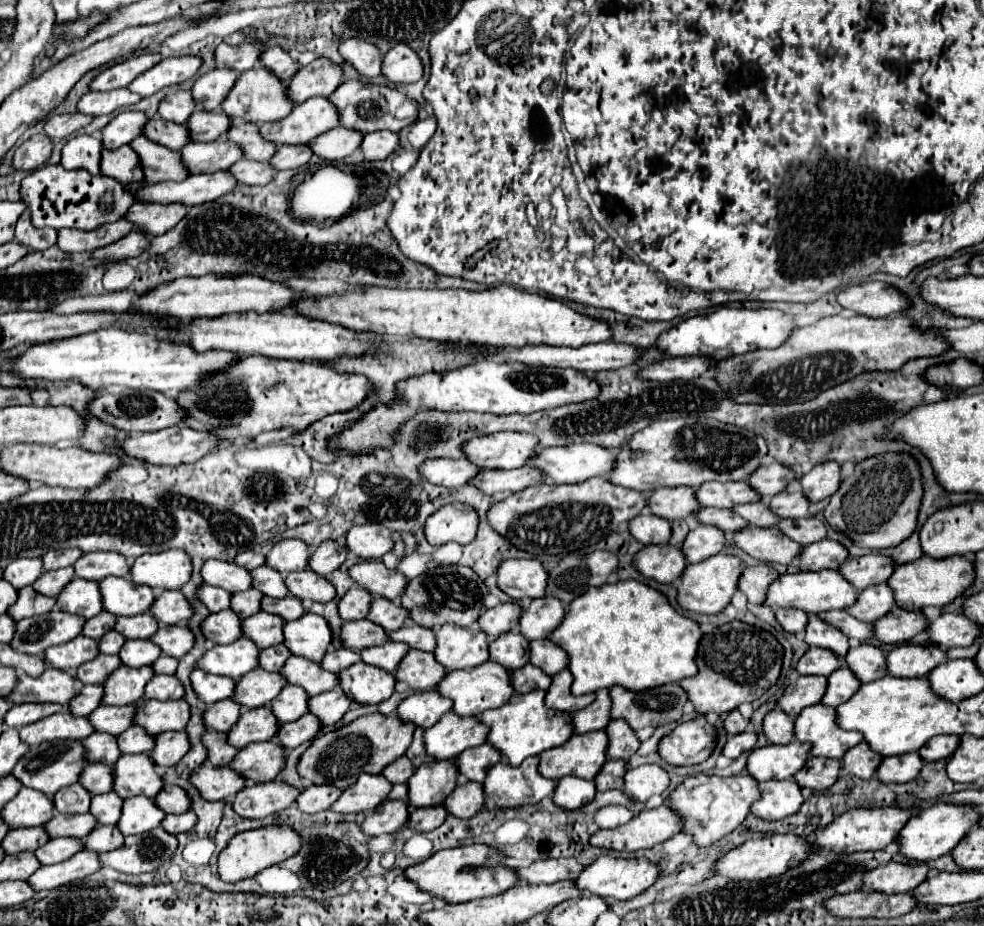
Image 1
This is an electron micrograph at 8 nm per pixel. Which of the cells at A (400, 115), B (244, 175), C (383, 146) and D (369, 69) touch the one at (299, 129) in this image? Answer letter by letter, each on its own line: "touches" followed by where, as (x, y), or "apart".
A: touches (336, 109)
B: apart
C: apart
D: apart

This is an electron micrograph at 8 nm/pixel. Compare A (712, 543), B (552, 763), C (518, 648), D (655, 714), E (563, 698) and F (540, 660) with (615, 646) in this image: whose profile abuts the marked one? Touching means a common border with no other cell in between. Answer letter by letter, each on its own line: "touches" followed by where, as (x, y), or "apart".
A: apart
B: apart
C: apart
D: touches (642, 689)
E: touches (571, 686)
F: touches (561, 648)

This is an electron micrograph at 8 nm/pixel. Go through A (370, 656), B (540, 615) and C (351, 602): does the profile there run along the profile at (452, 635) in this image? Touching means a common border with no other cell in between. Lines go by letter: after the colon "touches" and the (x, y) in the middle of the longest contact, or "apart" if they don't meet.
A: apart
B: apart
C: apart

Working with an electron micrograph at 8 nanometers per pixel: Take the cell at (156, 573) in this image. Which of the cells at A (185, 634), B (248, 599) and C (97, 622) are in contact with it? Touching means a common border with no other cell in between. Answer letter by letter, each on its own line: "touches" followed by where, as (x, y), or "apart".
A: apart
B: apart
C: apart

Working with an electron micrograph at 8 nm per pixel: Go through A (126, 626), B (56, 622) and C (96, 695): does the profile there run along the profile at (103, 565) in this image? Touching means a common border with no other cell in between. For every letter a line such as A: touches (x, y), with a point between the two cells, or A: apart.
A: apart
B: apart
C: apart

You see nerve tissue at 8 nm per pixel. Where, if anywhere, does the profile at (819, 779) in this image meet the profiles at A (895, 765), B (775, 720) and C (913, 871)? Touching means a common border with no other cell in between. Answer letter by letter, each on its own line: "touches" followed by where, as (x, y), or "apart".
A: apart
B: apart
C: apart

